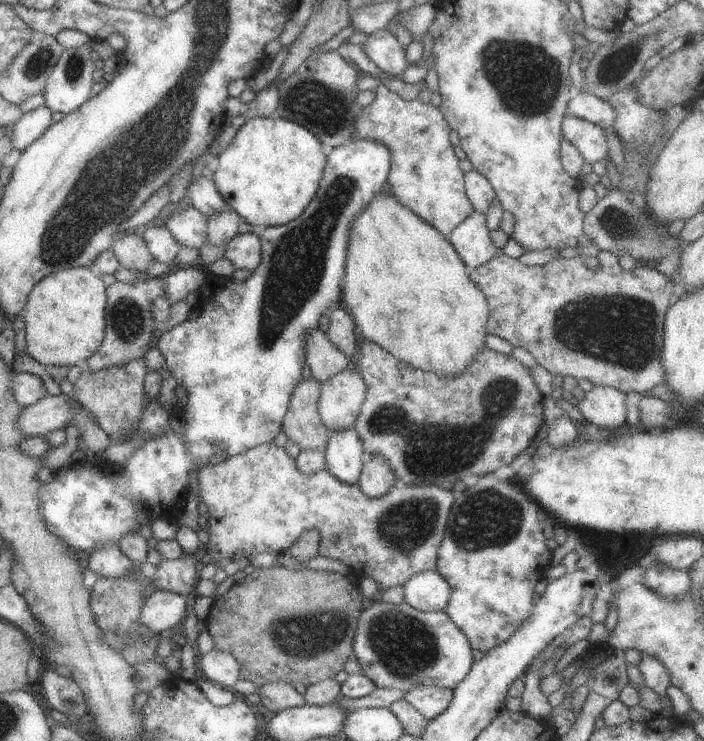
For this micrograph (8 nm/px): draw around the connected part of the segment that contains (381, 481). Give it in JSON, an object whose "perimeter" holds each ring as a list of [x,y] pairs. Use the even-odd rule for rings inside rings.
{"perimeter":[[[365,456],[364,467],[358,480],[360,491],[370,499],[385,496],[395,484],[396,478],[387,465],[377,457]]]}

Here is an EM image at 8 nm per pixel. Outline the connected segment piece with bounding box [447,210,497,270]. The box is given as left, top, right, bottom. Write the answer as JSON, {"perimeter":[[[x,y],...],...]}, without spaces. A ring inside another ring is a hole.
{"perimeter":[[[473,211],[448,237],[458,256],[471,270],[497,256],[486,226],[487,211]]]}

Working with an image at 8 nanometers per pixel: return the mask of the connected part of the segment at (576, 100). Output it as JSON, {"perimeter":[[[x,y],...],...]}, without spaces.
{"perimeter":[[[584,92],[574,93],[567,103],[567,111],[602,129],[611,128],[615,120],[615,113],[606,100]]]}

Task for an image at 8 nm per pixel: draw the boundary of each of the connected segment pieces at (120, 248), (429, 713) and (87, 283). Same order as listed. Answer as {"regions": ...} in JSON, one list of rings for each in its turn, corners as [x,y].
{"regions":[[[[127,233],[120,239],[115,237],[110,248],[121,267],[126,269],[146,273],[148,266],[156,262],[148,253],[140,234]]],[[[423,685],[407,691],[402,699],[429,722],[449,708],[453,700],[453,690],[435,685]]],[[[73,267],[53,273],[34,286],[28,296],[25,308],[20,314],[24,320],[26,334],[26,352],[42,365],[57,365],[71,368],[83,366],[101,346],[105,336],[105,317],[107,306],[107,288],[101,276],[88,267]]]]}

